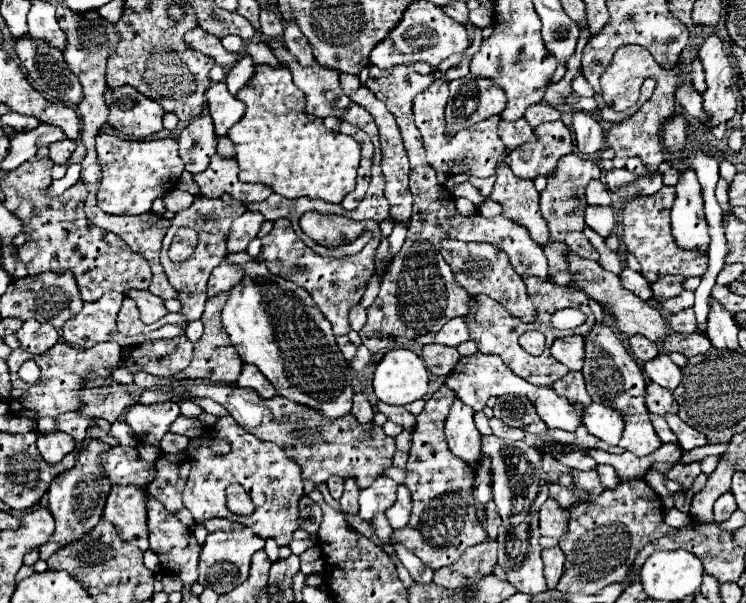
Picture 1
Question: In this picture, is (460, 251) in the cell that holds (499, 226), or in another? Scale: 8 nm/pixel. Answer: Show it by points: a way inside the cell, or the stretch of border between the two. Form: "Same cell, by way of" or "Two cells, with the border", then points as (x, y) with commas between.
Two cells, with the border (440, 253), (441, 242), (444, 239), (491, 243), (509, 255), (515, 272), (522, 277)

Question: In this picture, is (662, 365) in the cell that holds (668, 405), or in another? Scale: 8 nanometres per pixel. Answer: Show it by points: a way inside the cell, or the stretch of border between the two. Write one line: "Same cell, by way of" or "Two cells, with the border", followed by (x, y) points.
Two cells, with the border (651, 382), (658, 384), (658, 387), (663, 387), (667, 390), (672, 391)

